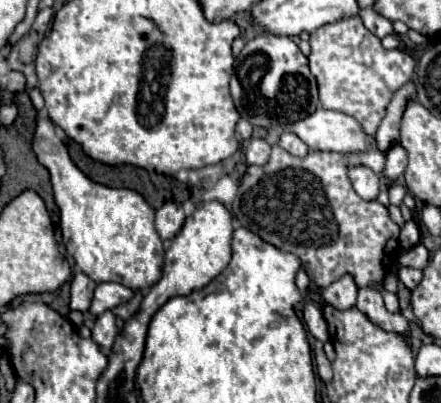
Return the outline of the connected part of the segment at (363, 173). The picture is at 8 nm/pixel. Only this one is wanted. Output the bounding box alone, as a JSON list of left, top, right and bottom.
[349,165,379,201]

